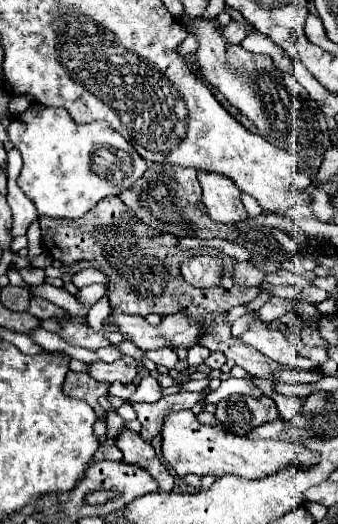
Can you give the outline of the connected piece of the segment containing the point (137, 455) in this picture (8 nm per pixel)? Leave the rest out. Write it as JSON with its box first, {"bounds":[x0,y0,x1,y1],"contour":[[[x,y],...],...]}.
{"bounds":[118,426,172,492],"contour":[[[124,426],[122,432],[118,434],[118,446],[124,454],[124,462],[144,466],[158,480],[160,490],[166,490],[166,492],[172,490],[172,476],[166,470],[166,466],[160,462],[160,458],[156,456],[150,442],[142,440],[140,434],[136,434]]]}

